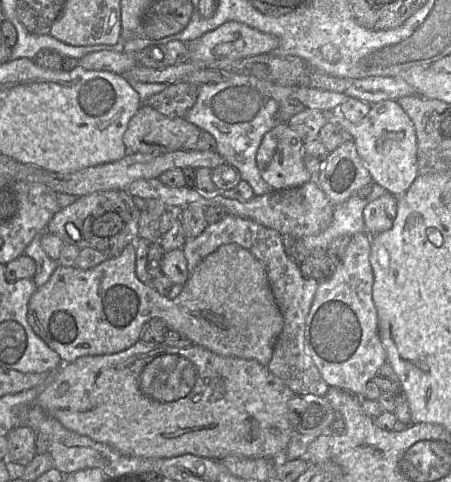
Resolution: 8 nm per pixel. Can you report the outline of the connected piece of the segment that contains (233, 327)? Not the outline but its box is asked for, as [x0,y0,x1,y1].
[27,240,283,366]

